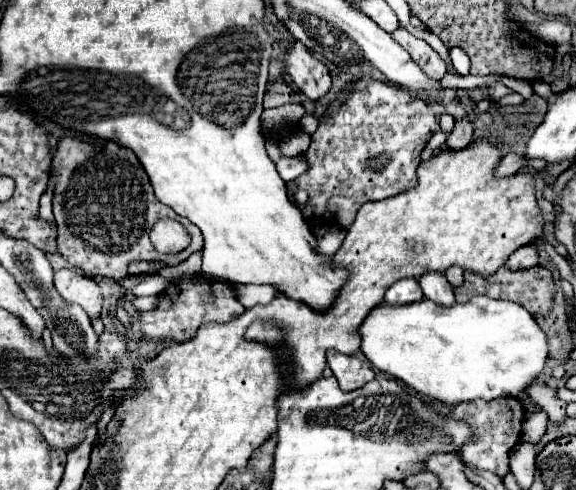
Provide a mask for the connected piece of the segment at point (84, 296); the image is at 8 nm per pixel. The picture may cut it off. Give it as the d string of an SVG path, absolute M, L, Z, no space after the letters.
M62 269L62 271L56 271L54 285L66 301L84 305L84 311L90 317L100 315L104 295L102 295L102 289L98 287L98 283L92 277L86 277L80 271L74 271L74 269Z

